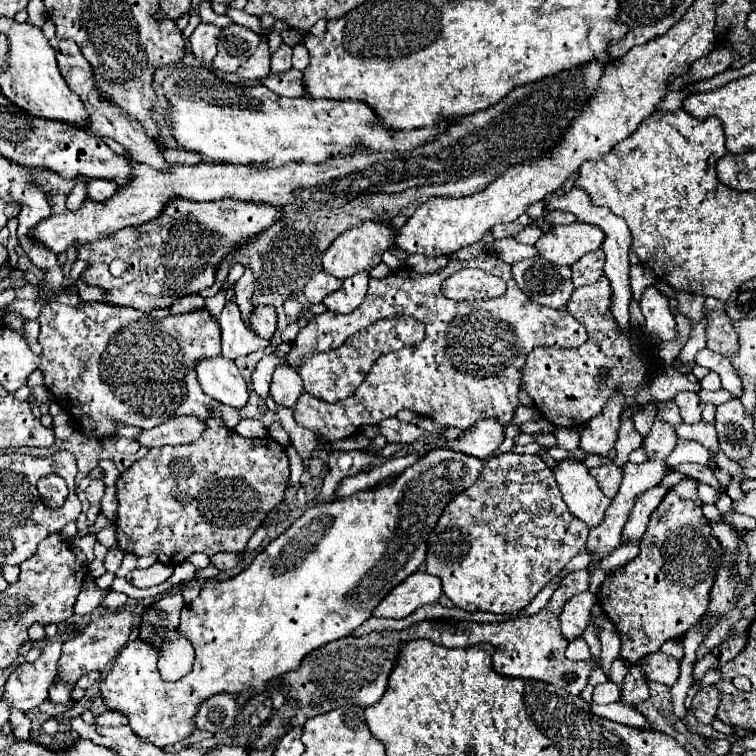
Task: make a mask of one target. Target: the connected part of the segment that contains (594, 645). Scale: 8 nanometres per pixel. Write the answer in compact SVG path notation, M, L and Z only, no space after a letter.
M591 622L587 624L587 630L585 630L583 638L585 638L585 642L587 642L589 648L591 648L591 656L599 656L599 652L601 652L601 646L599 646L599 634L595 634L595 626L591 626Z

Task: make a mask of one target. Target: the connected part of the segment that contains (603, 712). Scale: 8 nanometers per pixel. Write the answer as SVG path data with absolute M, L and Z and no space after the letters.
M621 702L607 704L607 706L591 704L591 712L601 716L601 718L607 718L607 720L613 720L613 722L619 722L619 724L627 724L627 726L633 726L633 728L649 728L651 726L635 708L625 706Z

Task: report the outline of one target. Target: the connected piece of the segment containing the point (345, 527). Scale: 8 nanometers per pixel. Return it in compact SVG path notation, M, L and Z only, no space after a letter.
M431 450L413 466L401 472L393 482L367 488L331 502L317 502L309 506L279 538L265 546L253 562L235 578L207 580L201 594L181 610L179 632L191 640L195 650L193 670L177 680L165 682L157 670L159 650L147 642L129 642L113 662L111 672L99 684L101 696L109 710L129 716L131 730L159 746L171 746L193 732L193 716L203 700L213 694L229 692L259 694L267 688L267 680L277 678L289 670L299 668L299 662L315 648L331 640L339 640L357 630L373 616L375 606L407 576L419 570L427 558L427 538L441 518L451 498L471 486L485 462L453 450Z

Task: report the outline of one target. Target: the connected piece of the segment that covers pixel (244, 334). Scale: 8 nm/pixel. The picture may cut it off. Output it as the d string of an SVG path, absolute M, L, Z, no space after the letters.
M229 300L219 316L221 326L221 346L223 358L237 360L239 356L247 356L255 350L263 350L269 346L269 340L259 338L253 330L249 330L239 314L239 306Z

